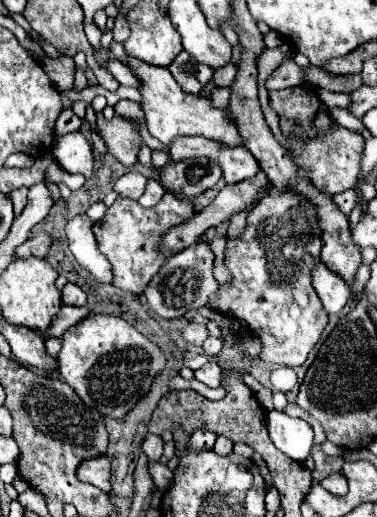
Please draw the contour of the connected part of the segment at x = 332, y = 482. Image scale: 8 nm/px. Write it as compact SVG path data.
M342 474L327 477L321 482L321 485L334 495L345 495L348 492L348 484Z

